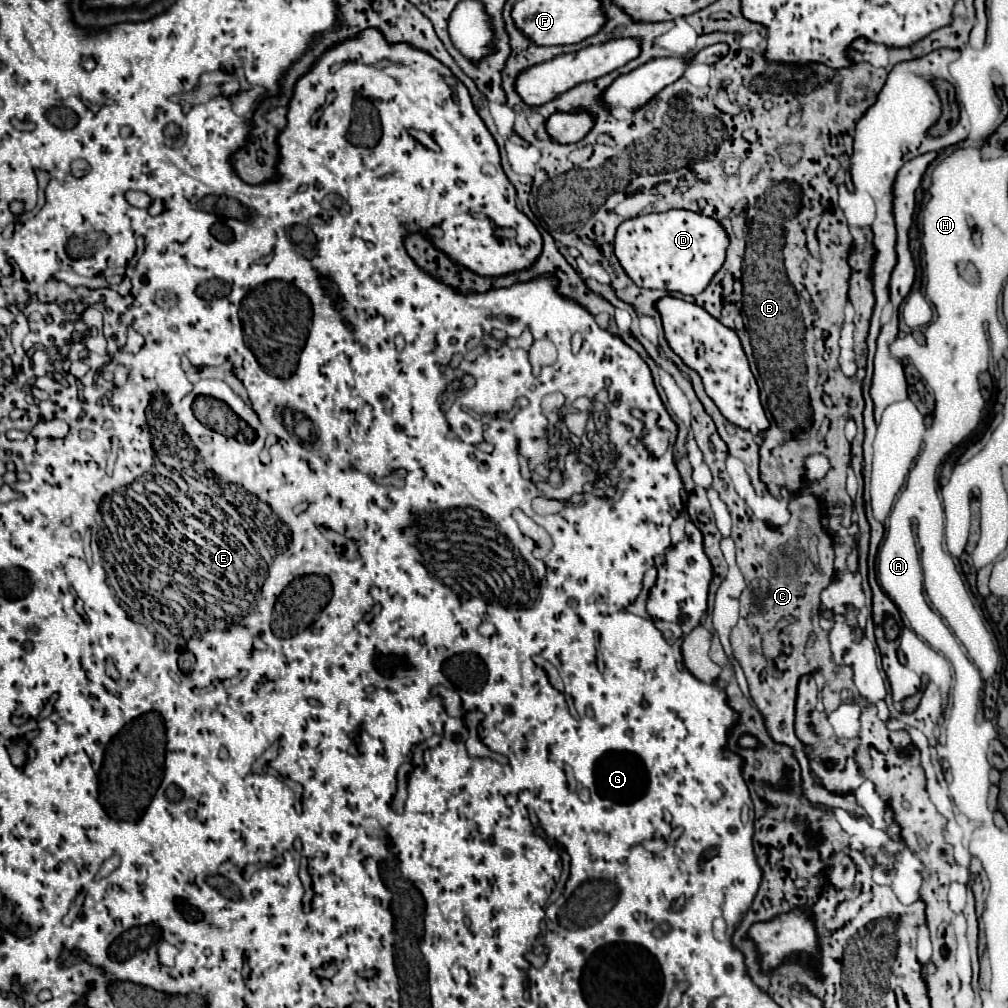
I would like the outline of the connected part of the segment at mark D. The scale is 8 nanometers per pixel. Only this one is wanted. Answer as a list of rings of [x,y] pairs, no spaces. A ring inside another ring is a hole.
[[[674,208],[668,212],[644,214],[622,222],[616,232],[614,254],[618,256],[624,272],[640,288],[658,288],[696,296],[704,292],[714,274],[722,268],[728,244],[730,238],[720,220],[700,212]],[[698,268],[712,268],[712,272],[702,272],[702,288],[698,288]]]

